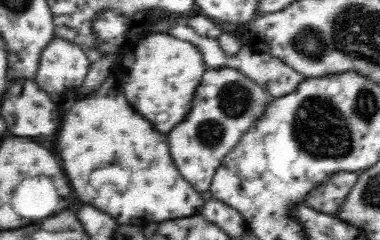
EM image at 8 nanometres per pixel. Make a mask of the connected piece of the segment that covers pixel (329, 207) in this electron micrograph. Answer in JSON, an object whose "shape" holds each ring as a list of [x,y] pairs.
{"shape":[[[338,172],[333,178],[307,195],[304,204],[318,212],[336,215],[359,180],[361,172]]]}

